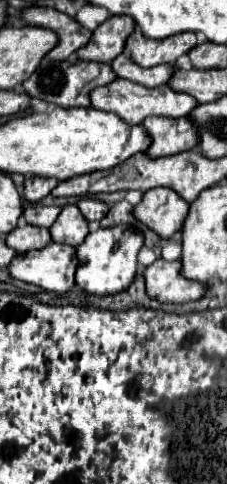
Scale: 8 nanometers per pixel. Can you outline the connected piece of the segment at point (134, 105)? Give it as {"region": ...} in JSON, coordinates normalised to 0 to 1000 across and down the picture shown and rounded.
{"region":[[[511,163],[485,176],[432,180],[396,192],[405,205],[405,221],[414,225],[449,225],[449,229],[493,229],[511,238],[529,238],[555,254],[573,258],[617,258],[643,242],[661,238],[722,238],[722,242],[819,242],[837,233],[837,225],[855,225],[872,217],[872,209],[819,192],[784,192],[767,184],[749,184],[740,176],[714,176],[714,184],[652,184],[626,180],[617,171],[581,171],[555,163]]]}

